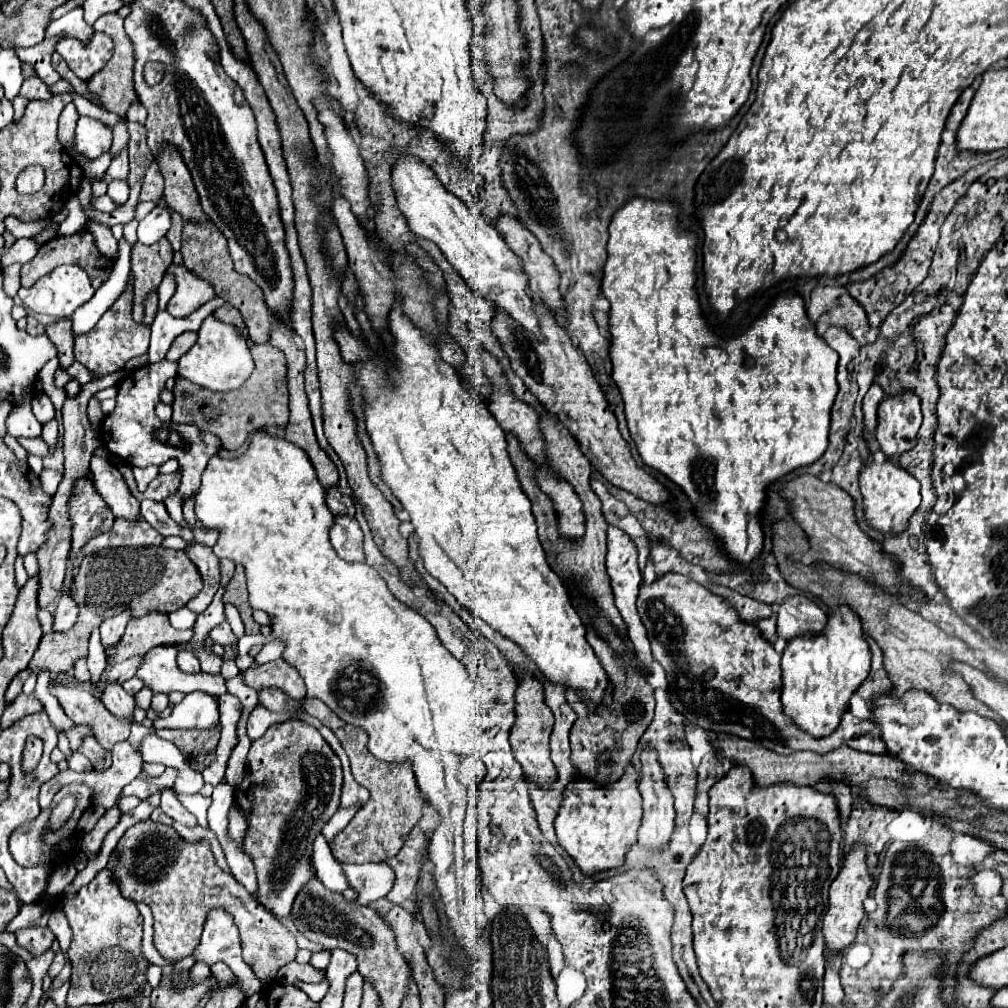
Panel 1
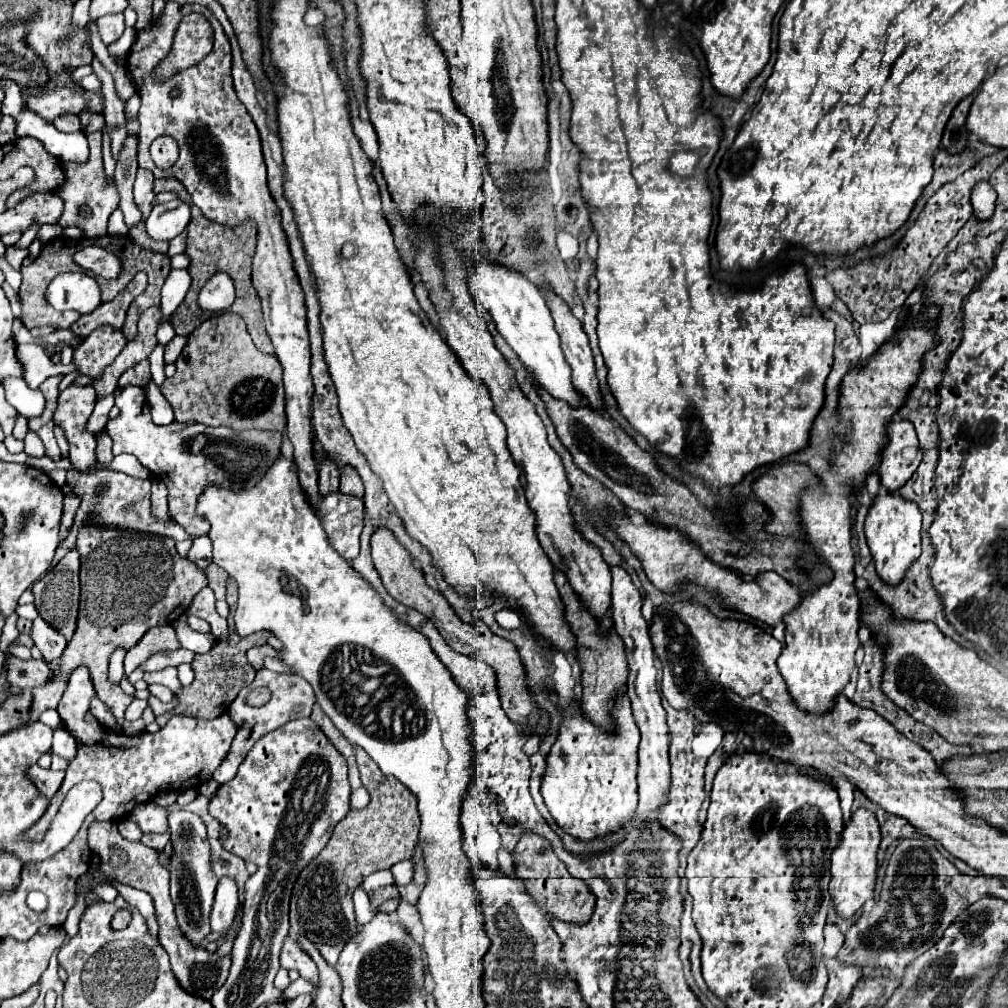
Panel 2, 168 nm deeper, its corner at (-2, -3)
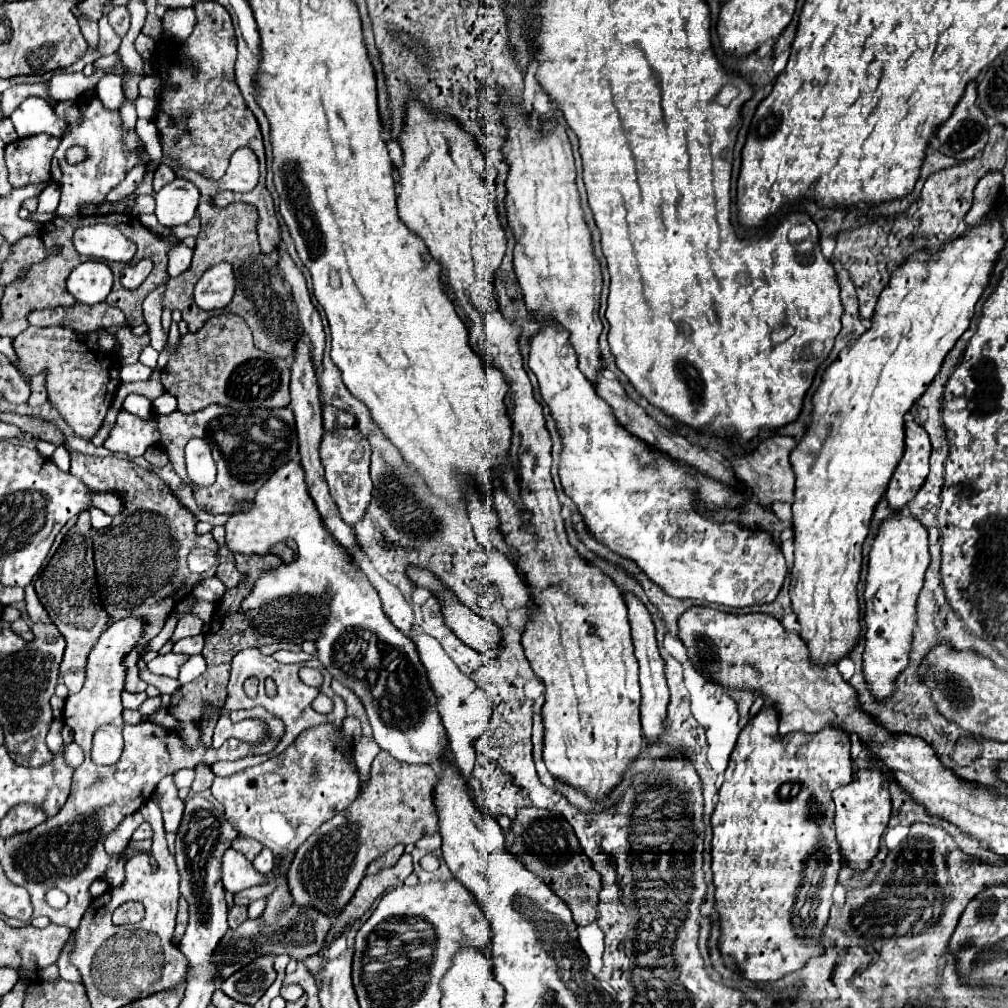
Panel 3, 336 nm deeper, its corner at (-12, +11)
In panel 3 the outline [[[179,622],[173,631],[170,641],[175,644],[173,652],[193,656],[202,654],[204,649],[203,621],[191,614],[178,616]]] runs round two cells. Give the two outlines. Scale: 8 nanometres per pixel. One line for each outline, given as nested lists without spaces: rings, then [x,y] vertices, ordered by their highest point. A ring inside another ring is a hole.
[[[183,614],[182,616],[178,616],[178,618],[179,622],[177,622],[170,641],[177,643],[180,639],[202,634],[203,621],[200,617]]]
[[[204,634],[195,635],[194,637],[186,637],[174,643],[173,652],[193,656],[202,654],[204,649]]]

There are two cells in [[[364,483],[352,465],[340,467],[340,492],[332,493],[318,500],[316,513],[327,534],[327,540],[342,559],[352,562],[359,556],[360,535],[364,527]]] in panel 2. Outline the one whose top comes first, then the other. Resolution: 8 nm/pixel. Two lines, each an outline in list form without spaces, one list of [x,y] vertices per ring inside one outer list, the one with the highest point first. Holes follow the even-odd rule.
[[[352,465],[340,467],[340,492],[364,500],[364,483]]]
[[[344,492],[332,493],[318,500],[316,513],[326,531],[327,540],[347,562],[359,556],[364,510],[364,500]]]

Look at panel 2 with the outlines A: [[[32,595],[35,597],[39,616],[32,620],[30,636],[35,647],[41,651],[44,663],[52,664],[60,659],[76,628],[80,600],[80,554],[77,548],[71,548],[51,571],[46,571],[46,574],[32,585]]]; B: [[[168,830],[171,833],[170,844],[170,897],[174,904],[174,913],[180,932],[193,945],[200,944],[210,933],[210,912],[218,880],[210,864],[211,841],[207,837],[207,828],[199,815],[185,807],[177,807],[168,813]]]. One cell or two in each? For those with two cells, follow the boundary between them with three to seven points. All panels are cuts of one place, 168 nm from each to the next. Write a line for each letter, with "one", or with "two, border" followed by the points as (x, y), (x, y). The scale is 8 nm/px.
A: two, border (39, 617), (44, 618), (67, 640)
B: one

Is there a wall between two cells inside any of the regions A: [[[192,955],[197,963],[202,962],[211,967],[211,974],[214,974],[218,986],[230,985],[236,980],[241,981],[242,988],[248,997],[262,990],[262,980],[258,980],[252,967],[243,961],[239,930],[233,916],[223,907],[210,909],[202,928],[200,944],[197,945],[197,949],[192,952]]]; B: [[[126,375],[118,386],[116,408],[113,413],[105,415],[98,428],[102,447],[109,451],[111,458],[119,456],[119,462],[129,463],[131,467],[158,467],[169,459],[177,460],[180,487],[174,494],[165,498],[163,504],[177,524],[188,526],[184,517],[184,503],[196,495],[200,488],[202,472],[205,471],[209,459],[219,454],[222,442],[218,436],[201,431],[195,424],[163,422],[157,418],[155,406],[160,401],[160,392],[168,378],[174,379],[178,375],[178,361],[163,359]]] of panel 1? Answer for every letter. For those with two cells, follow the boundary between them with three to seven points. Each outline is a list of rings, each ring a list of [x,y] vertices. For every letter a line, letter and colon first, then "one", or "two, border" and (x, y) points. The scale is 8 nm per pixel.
A: two, border (211, 967), (216, 961), (221, 960), (237, 979)
B: one

